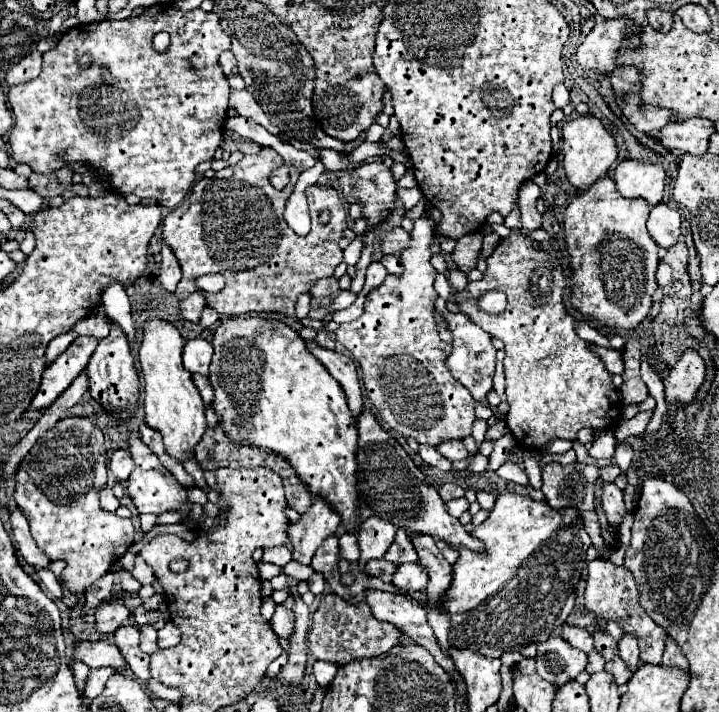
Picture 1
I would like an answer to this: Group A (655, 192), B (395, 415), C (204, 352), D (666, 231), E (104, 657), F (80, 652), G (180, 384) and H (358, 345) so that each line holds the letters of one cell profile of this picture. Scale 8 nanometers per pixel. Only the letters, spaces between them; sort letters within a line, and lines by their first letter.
A
B H
C
D
E F
G

